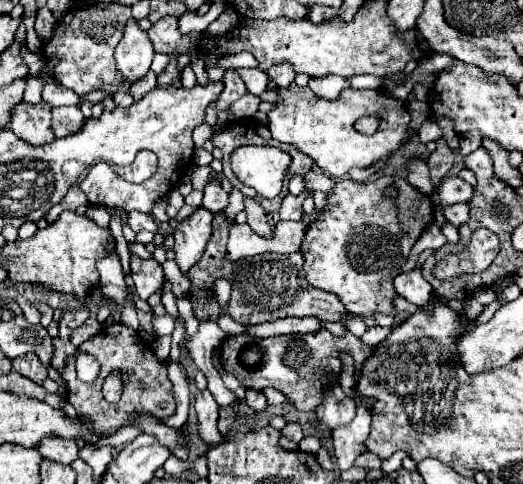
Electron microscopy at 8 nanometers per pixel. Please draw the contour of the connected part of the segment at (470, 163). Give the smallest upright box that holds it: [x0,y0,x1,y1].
[463,147,495,185]

